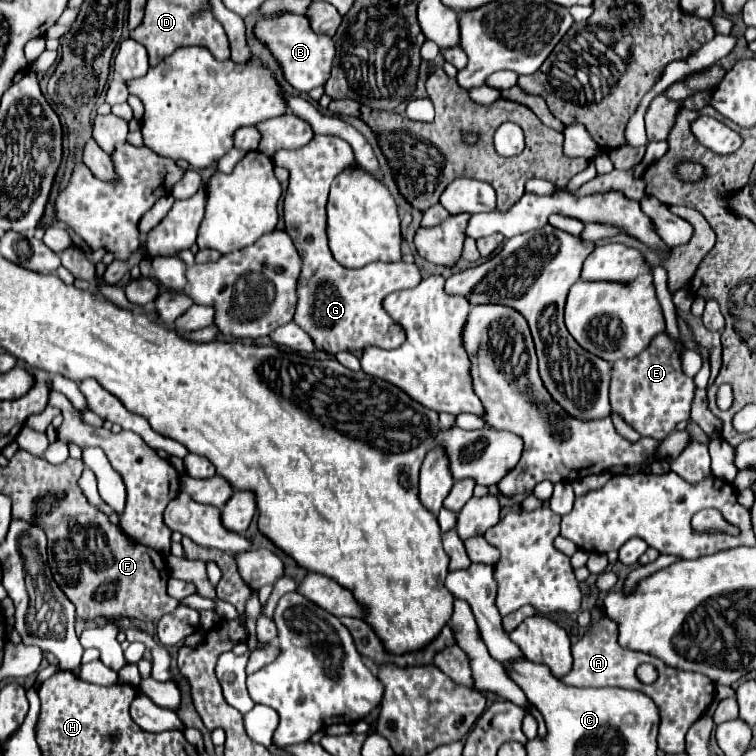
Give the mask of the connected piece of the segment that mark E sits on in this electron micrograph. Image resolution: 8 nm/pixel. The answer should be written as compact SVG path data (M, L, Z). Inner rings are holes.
M665 332L653 338L639 358L617 360L613 364L611 406L641 436L667 438L679 422L689 420L693 396L695 384L681 370L681 344L673 342Z

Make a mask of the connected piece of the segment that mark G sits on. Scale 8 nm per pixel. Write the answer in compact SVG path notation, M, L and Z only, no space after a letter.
M291 112L259 122L257 130L261 130L259 152L273 156L275 166L283 166L291 174L283 200L283 220L285 230L291 236L303 262L297 282L297 308L293 322L311 336L317 350L329 354L337 354L341 350L355 352L363 350L365 346L377 346L385 350L401 346L405 342L405 330L383 310L381 302L395 290L417 286L421 282L419 268L407 262L371 262L369 266L349 270L337 264L327 246L325 202L333 178L345 166L355 164L351 146L335 136L313 138L311 126Z

